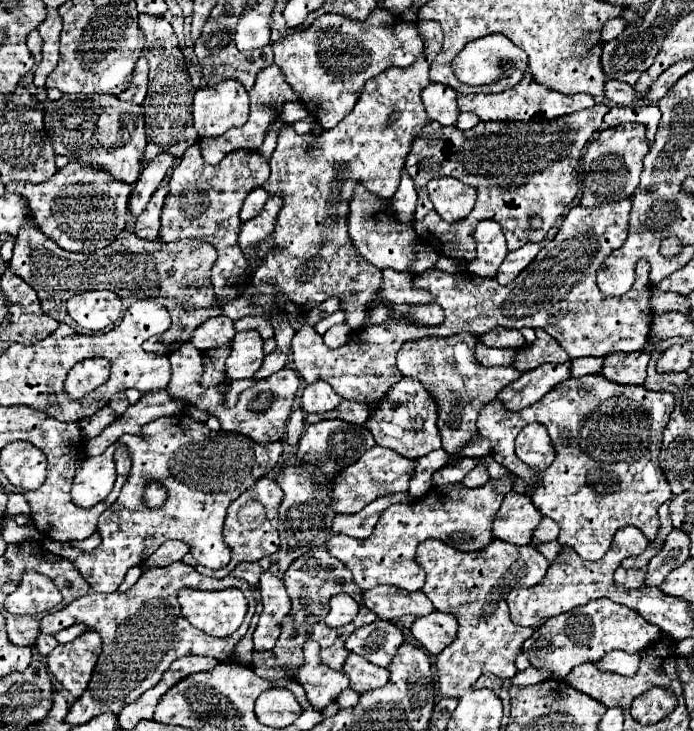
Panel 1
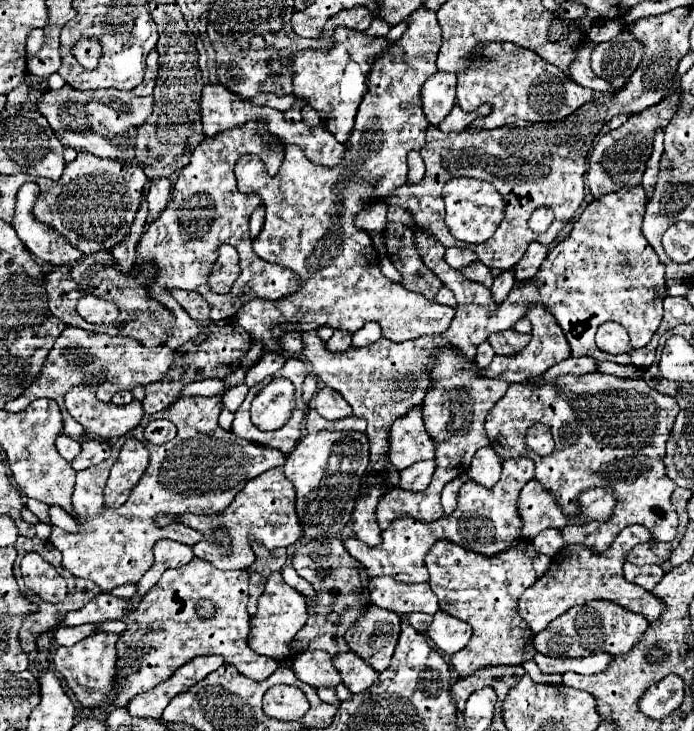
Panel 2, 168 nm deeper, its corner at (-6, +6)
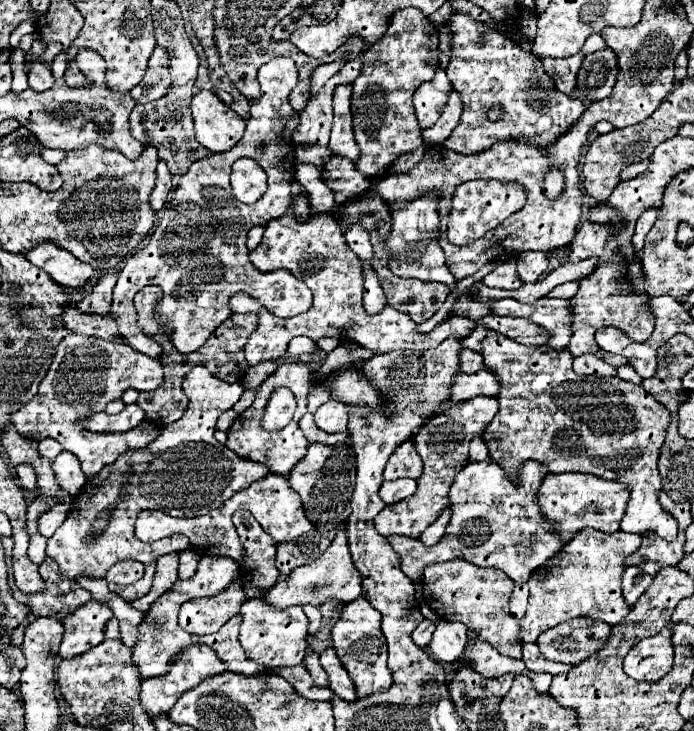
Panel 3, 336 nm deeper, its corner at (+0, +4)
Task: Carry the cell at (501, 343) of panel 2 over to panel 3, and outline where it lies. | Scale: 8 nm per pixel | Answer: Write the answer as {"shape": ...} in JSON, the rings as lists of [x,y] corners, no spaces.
{"shape":[[[487,333],[481,341],[483,345],[483,361],[489,371],[493,371],[501,383],[501,391],[497,395],[499,411],[493,421],[485,427],[483,439],[487,441],[489,457],[499,463],[499,467],[507,473],[513,482],[517,479],[519,467],[535,459],[551,473],[591,473],[603,479],[627,483],[631,487],[629,507],[621,521],[621,531],[625,533],[645,533],[655,531],[663,539],[675,539],[677,523],[667,515],[659,505],[661,477],[657,473],[659,449],[665,439],[667,423],[671,421],[665,407],[659,407],[655,399],[641,385],[633,385],[619,377],[581,377],[573,371],[573,355],[565,349],[553,347],[527,347],[513,339],[507,339],[501,333]]]}

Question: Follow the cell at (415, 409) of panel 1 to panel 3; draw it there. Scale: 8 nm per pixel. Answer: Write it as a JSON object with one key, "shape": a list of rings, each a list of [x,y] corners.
{"shape":[[[401,443],[395,453],[389,457],[385,465],[383,479],[395,481],[395,479],[419,479],[423,473],[423,463],[419,459],[419,453],[415,451],[413,443]]]}

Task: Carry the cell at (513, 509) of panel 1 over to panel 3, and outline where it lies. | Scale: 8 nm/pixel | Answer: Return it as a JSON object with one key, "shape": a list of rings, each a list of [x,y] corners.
{"shape":[[[559,473],[547,475],[539,489],[539,505],[541,511],[555,523],[557,531],[561,531],[561,539],[567,543],[573,539],[577,531],[583,527],[593,527],[603,533],[619,531],[619,523],[625,515],[627,501],[629,501],[629,487],[619,481],[607,481],[595,475],[581,475],[581,473]]]}

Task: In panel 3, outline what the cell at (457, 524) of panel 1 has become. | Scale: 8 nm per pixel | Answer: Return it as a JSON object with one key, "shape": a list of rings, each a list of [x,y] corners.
{"shape":[[[493,459],[467,463],[451,485],[451,521],[437,545],[425,547],[421,541],[411,537],[389,537],[391,547],[395,547],[401,557],[403,573],[415,585],[419,585],[423,569],[427,565],[465,559],[479,567],[499,567],[515,583],[525,583],[537,567],[555,557],[565,545],[557,535],[555,525],[547,521],[537,503],[539,485],[547,477],[547,473],[549,471],[545,465],[527,461],[521,467],[521,483],[513,485]]]}

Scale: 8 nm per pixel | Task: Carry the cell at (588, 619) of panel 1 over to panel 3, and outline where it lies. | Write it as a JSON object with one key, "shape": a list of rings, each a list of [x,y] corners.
{"shape":[[[573,619],[561,625],[555,625],[551,631],[545,631],[537,645],[541,653],[559,663],[575,665],[599,651],[601,643],[607,643],[611,627],[607,623],[591,623],[591,619]]]}

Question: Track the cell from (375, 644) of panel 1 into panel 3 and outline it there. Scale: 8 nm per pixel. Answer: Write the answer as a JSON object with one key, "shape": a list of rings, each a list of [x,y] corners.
{"shape":[[[359,597],[343,607],[335,627],[331,629],[331,639],[333,639],[333,649],[341,659],[341,665],[355,683],[357,697],[369,697],[373,693],[387,691],[393,685],[393,677],[387,667],[387,645],[379,627],[379,611],[375,611],[367,603],[367,599]]]}

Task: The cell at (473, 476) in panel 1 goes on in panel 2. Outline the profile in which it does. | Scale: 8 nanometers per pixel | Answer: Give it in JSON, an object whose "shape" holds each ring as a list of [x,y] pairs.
{"shape":[[[483,447],[473,457],[467,475],[473,481],[477,481],[479,485],[491,487],[493,483],[499,481],[499,475],[501,475],[501,459],[497,457],[497,453],[491,447]]]}

